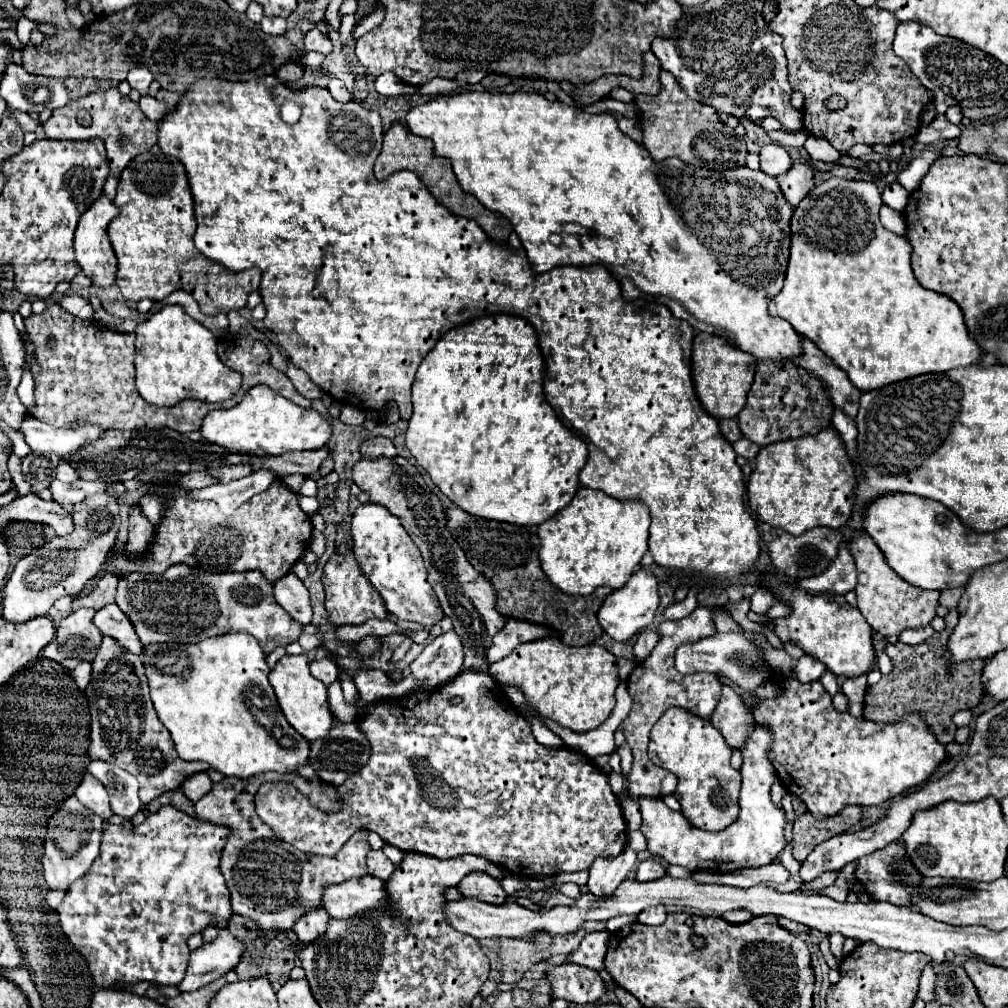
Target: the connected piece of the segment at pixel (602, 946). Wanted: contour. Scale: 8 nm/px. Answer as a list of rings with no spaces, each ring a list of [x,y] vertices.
[[[610,931],[588,933],[584,937],[584,941],[580,943],[580,947],[568,955],[568,961],[602,971],[604,969],[604,955],[608,949],[608,939],[610,939]]]

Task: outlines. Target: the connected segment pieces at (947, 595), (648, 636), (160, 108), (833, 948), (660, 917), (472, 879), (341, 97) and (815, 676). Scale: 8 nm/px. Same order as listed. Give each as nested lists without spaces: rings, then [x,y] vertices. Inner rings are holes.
[[[950,589],[950,591],[942,591],[940,595],[940,605],[946,609],[956,609],[960,597],[962,597],[964,589]]]
[[[656,629],[642,631],[640,637],[638,637],[638,641],[634,643],[634,659],[636,661],[644,661],[650,655],[650,651],[654,649],[656,639],[658,639],[658,631]]]
[[[150,95],[140,97],[138,104],[140,109],[144,111],[144,115],[146,115],[148,119],[156,121],[156,123],[158,123],[160,117],[168,111],[168,105],[166,105],[166,103],[158,101],[158,99],[155,99]]]
[[[838,933],[830,935],[830,951],[836,959],[841,960],[843,958],[843,943],[844,935],[838,935]]]
[[[664,907],[646,909],[638,915],[638,923],[642,923],[642,925],[662,925],[664,921],[666,921],[666,909]]]
[[[472,871],[472,875],[466,875],[460,883],[458,883],[458,891],[464,897],[476,897],[484,903],[494,903],[500,905],[506,901],[506,893],[500,887],[500,881],[490,877],[484,871]]]
[[[330,79],[330,83],[328,83],[328,87],[326,87],[328,91],[330,91],[330,95],[336,99],[336,101],[350,101],[352,99],[352,95],[350,95],[350,91],[346,89],[346,85],[344,85],[344,81],[340,81],[340,79]]]
[[[802,655],[798,659],[798,663],[794,665],[794,675],[800,683],[810,683],[810,681],[818,681],[820,675],[826,671],[826,665],[816,661],[810,655]]]

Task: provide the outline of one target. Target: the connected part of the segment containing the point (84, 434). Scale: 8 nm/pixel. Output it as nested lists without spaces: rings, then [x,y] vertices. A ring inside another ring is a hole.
[[[26,417],[20,425],[20,431],[26,435],[26,443],[32,447],[34,453],[56,453],[60,457],[66,457],[84,447],[86,443],[100,439],[106,429],[96,425],[56,429],[38,421],[36,417]]]

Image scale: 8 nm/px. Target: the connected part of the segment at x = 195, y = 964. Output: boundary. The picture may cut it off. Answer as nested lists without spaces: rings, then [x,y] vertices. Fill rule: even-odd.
[[[226,929],[218,931],[218,937],[190,953],[188,969],[184,979],[176,985],[178,991],[194,991],[198,987],[208,985],[210,981],[218,979],[226,971],[234,969],[244,953],[242,941],[232,937]]]

